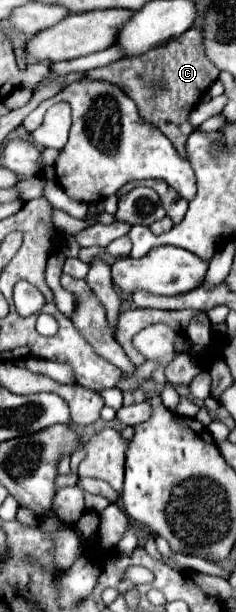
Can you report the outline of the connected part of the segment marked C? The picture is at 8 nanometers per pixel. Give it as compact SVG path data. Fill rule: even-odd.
M196 28L186 30L178 38L172 38L170 42L156 46L148 50L146 54L134 56L134 58L122 58L108 66L88 70L86 76L92 80L106 80L116 86L120 86L136 104L140 110L140 116L148 122L152 122L174 146L184 146L188 136L192 134L192 126L188 124L190 110L200 102L202 94L208 92L208 86L218 78L220 70L206 58L202 48L202 32ZM164 80L168 90L160 92L152 88L152 82Z

